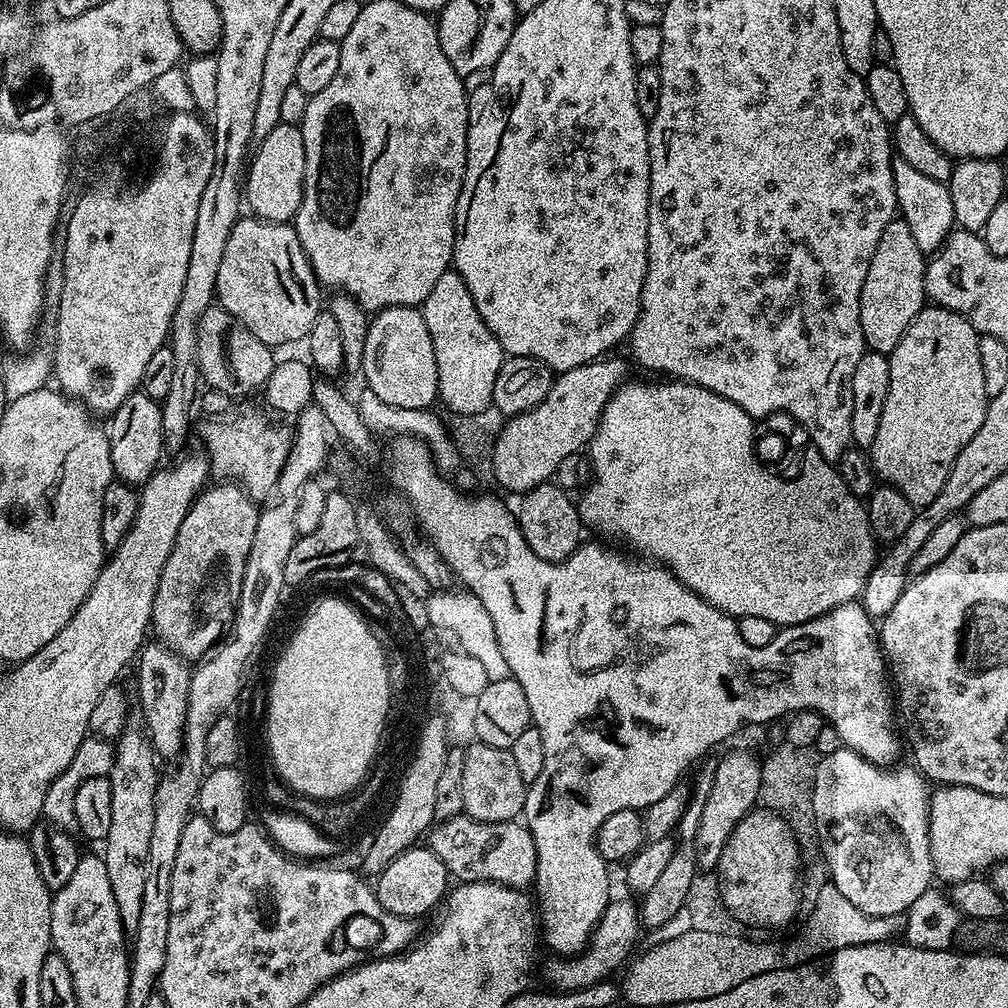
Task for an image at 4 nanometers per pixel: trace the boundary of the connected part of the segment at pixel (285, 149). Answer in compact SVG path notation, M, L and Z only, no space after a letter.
M279 124L255 145L246 168L246 204L252 207L251 215L272 224L286 224L296 219L296 211L302 202L304 175L306 174L306 146L302 142L299 127L294 124Z

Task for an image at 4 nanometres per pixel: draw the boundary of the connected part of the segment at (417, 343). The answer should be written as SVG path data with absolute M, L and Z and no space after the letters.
M419 307L384 308L369 319L366 350L362 350L362 375L368 383L367 391L378 394L390 406L431 409L432 403L437 403L440 391L434 342L430 342L430 330L426 330L426 318Z

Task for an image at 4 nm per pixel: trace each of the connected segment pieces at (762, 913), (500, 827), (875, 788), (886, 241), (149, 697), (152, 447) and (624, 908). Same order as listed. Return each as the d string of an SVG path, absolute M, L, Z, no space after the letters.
M759 806L734 826L718 865L726 910L742 926L784 928L798 913L802 891L802 857L792 827L776 812Z
M461 814L437 823L427 833L426 846L446 866L449 877L473 884L479 880L528 890L536 878L537 850L527 824L519 819L482 822Z
M840 747L834 750L834 754L819 757L816 773L814 774L814 790L812 791L812 809L816 819L816 839L819 851L824 857L830 882L846 894L846 899L854 902L858 910L862 910L868 916L893 916L899 912L907 913L908 907L916 901L918 887L916 888L916 864L931 865L930 838L928 837L928 801L930 799L930 784L920 775L915 767L900 768L901 766L881 766L871 764L866 758L862 758L857 752L849 748Z
M903 218L891 220L878 238L878 250L870 258L870 270L866 270L866 282L862 282L860 295L860 325L864 343L873 352L891 354L894 346L902 342L902 334L914 322L914 318L926 307L924 295L924 270L926 253L918 250L914 233Z
M148 642L141 647L134 664L135 668L136 692L140 695L140 708L144 711L142 724L148 739L152 742L152 749L157 757L175 758L180 755L180 750L184 746L186 702L192 677L189 665L171 652L165 644Z
M139 390L132 393L110 417L112 428L107 429L110 442L110 462L117 481L133 486L142 486L156 469L161 467L160 455L165 455L164 431L160 404Z
M613 899L606 906L598 926L592 931L588 947L574 956L552 958L552 961L544 968L544 976L553 984L549 984L553 989L562 992L580 991L594 986L594 982L609 979L616 974L612 972L619 973L625 967L626 961L633 955L632 947L636 944L636 935L639 932L642 932L642 925L637 905L631 904L628 900Z

